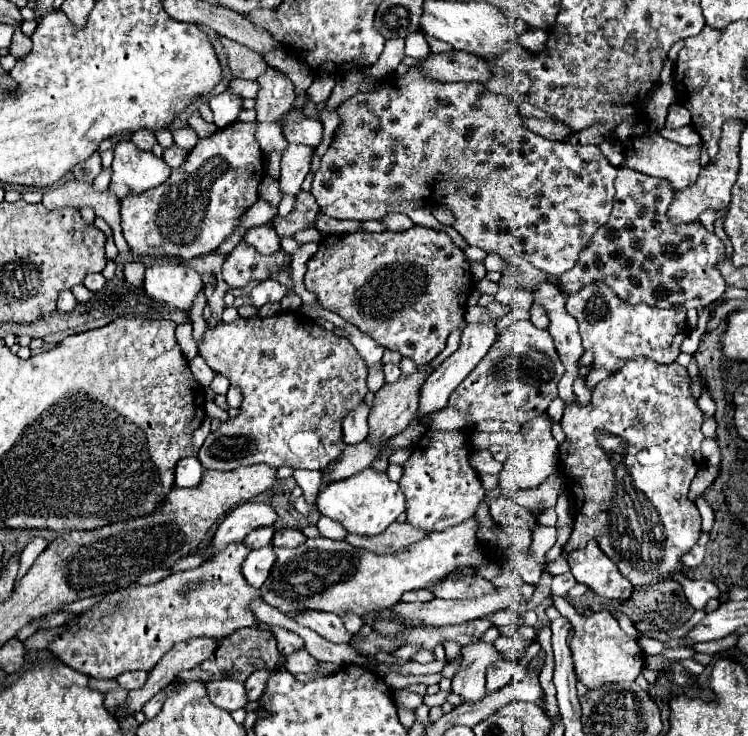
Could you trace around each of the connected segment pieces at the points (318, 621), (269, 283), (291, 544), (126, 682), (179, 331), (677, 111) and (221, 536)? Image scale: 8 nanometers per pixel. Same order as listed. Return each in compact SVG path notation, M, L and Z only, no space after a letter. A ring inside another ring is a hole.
M299 612L299 616L291 616L301 626L307 626L327 638L333 644L347 644L351 640L351 632L343 626L343 620L337 614L329 612Z
M263 280L251 290L249 298L255 308L261 308L267 302L279 302L287 292L289 292L289 288L285 288L283 284L275 282L275 280Z
M279 530L273 536L273 546L281 546L281 548L297 548L299 544L303 544L307 540L307 536L301 530Z
M125 672L121 676L117 676L117 682L121 688L125 690L135 690L135 688L141 688L147 680L147 674L145 672Z
M179 324L175 328L175 338L177 338L177 344L179 344L183 356L187 360L193 360L197 356L197 342L191 336L191 324Z
M673 102L669 106L669 114L667 114L667 122L665 122L665 128L681 128L681 126L687 126L691 124L691 116L689 116L689 110L679 104L679 102Z
M245 502L239 504L233 512L227 514L227 518L219 524L213 542L207 550L207 558L213 558L213 554L221 552L233 542L243 542L245 536L253 528L261 526L273 526L277 518L277 512L269 504L259 504L259 502Z

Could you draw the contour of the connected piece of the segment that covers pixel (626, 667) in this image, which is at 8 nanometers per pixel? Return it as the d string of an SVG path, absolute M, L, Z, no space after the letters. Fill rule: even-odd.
M553 598L555 608L561 612L563 618L567 618L573 626L573 640L571 640L571 652L573 652L573 664L577 678L587 686L587 688L599 688L607 682L633 682L639 672L645 666L645 656L643 650L639 648L637 640L627 636L617 620L607 612L595 612L591 616L579 614L565 598Z

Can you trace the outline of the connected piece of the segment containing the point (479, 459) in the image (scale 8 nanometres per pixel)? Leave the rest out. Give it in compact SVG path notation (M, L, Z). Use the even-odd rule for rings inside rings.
M475 450L471 454L471 466L479 474L499 474L503 470L503 464L497 462L489 450Z

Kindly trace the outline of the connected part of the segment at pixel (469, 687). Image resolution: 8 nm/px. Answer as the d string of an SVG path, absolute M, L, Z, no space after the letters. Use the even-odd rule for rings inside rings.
M483 640L461 648L461 666L453 676L453 692L465 702L477 702L485 696L485 670L499 660L501 654Z

